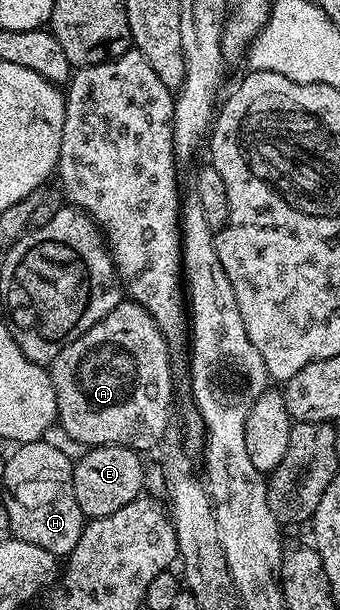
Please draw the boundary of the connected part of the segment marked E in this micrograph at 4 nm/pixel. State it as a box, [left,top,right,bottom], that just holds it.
[72,445,147,518]

